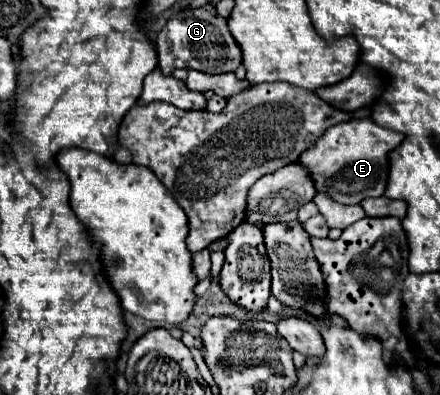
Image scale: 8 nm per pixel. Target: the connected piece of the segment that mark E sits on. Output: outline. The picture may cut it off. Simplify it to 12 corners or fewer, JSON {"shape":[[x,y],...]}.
{"shape":[[332,126],[298,162],[342,204],[386,192],[404,134]]}

